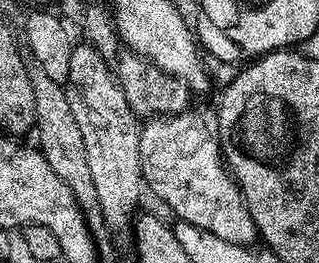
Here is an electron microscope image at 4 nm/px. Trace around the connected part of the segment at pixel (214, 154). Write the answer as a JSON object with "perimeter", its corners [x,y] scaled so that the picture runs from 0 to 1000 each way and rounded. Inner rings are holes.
{"perimeter":[[[592,407],[574,430],[455,456],[439,494],[439,601],[455,707],[495,760],[517,764],[561,837],[715,924],[781,939],[806,928],[796,833],[702,620],[674,411]]]}

